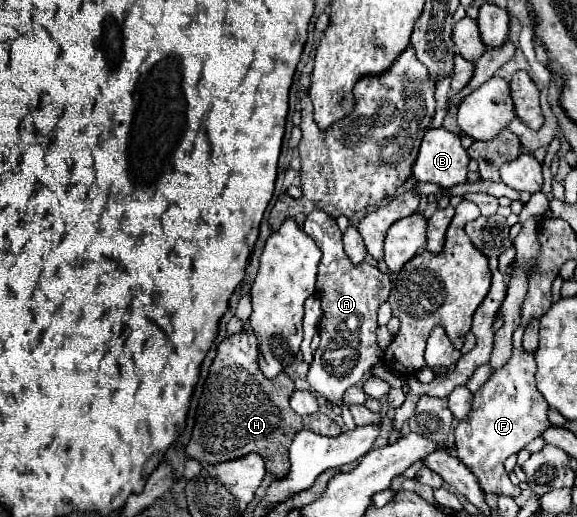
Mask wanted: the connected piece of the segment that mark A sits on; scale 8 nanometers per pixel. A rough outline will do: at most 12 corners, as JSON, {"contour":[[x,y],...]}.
{"contour":[[313,211],[321,345],[307,383],[341,407],[375,363],[389,275],[353,265],[337,221]]}

